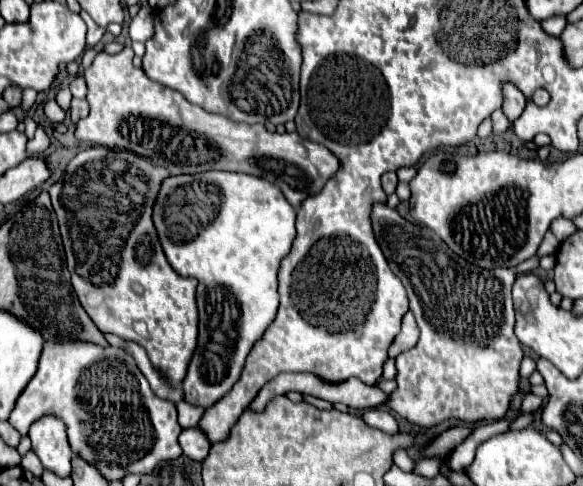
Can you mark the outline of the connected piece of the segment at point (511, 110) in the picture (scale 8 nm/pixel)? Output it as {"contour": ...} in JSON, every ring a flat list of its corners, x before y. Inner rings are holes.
{"contour":[[505,86,503,90,505,90,505,94,507,94,507,102,503,104,503,114,505,114,505,116,509,118,509,122,513,124,513,122,521,116,521,112,525,110,527,100,525,100,523,94,519,94,519,90,515,90,515,86]]}

